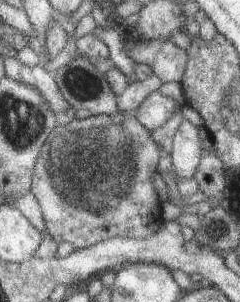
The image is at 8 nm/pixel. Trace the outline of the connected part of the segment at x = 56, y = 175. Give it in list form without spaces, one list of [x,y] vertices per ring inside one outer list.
[[[120,112],[119,114],[99,114],[92,115],[84,120],[75,118],[68,124],[58,125],[56,130],[53,130],[51,137],[42,150],[41,157],[37,162],[36,169],[33,174],[32,192],[39,200],[43,216],[47,224],[47,235],[52,237],[57,243],[69,242],[75,249],[83,249],[97,245],[99,242],[108,241],[117,236],[134,237],[134,238],[149,238],[161,229],[165,223],[161,216],[161,200],[157,194],[157,188],[153,184],[153,174],[157,172],[159,160],[161,160],[161,150],[157,146],[157,142],[153,140],[151,131],[147,130],[134,114],[129,112]]]

